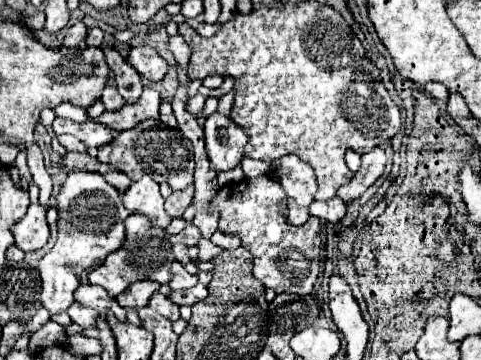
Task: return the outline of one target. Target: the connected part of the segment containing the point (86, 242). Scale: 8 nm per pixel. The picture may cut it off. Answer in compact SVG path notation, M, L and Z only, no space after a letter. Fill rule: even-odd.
M72 169L56 195L58 201L58 239L56 245L40 259L38 273L42 279L42 305L54 313L64 313L74 303L74 289L80 285L80 275L98 263L102 263L110 253L118 251L126 241L124 221L132 211L122 205L122 195L116 187L92 171Z

